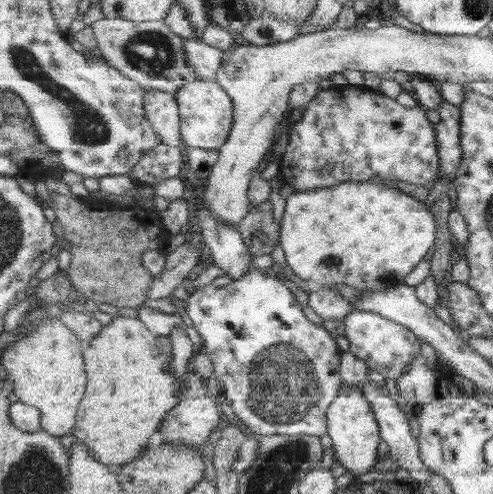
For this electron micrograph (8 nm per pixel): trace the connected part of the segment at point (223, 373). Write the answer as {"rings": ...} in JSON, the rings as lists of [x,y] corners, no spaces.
{"rings":[[[258,268],[250,270],[247,274],[243,275],[241,279],[232,280],[224,287],[214,286],[212,283],[202,286],[196,290],[191,291],[190,295],[185,297],[185,308],[188,317],[192,320],[194,328],[199,332],[202,337],[203,350],[209,354],[215,368],[215,378],[222,388],[222,397],[224,397],[232,406],[237,418],[246,424],[251,432],[271,436],[279,434],[283,436],[297,436],[297,435],[313,435],[325,436],[328,434],[328,417],[326,412],[329,410],[334,400],[339,398],[344,382],[342,381],[342,351],[335,340],[335,334],[326,330],[323,325],[317,325],[311,322],[305,314],[303,314],[303,307],[299,304],[299,300],[295,298],[295,294],[287,288],[285,282],[271,276],[268,272]]]}

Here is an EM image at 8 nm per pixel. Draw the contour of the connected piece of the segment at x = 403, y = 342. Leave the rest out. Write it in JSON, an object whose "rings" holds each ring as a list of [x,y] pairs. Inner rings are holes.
{"rings":[[[353,310],[343,322],[345,323],[345,337],[349,341],[349,350],[365,361],[371,371],[376,371],[384,378],[393,378],[397,381],[407,376],[414,364],[413,360],[422,352],[421,340],[415,336],[413,330],[377,312]]]}

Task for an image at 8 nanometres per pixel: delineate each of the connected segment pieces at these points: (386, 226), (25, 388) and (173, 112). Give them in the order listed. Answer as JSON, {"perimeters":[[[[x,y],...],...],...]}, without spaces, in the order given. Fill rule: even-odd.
{"perimeters":[[[[347,181],[289,195],[282,216],[280,246],[291,270],[299,278],[315,282],[319,288],[336,288],[337,283],[345,283],[359,290],[379,291],[403,283],[405,276],[417,267],[435,246],[435,236],[435,214],[415,196],[409,196],[399,189],[381,185],[379,182]]],[[[59,317],[44,319],[27,337],[21,337],[12,346],[6,346],[1,357],[9,378],[10,396],[41,410],[43,430],[61,437],[73,433],[77,408],[87,388],[87,372],[84,349],[87,343],[79,339]]],[[[149,90],[144,97],[146,116],[163,143],[178,147],[182,142],[178,98],[169,92]]]]}

